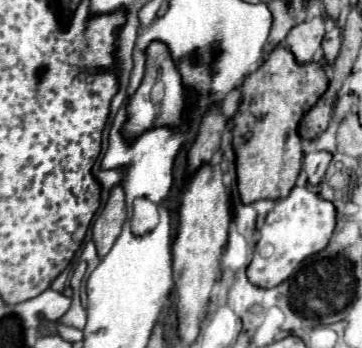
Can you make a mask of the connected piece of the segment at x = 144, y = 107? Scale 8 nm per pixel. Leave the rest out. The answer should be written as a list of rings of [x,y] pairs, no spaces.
[[[153,40],[145,50],[145,76],[139,88],[135,90],[135,94],[129,98],[127,120],[121,128],[121,134],[127,142],[131,142],[139,138],[143,132],[159,128],[159,126],[177,128],[183,120],[183,110],[185,110],[185,86],[177,70],[177,64],[171,58],[169,48],[163,42]]]

